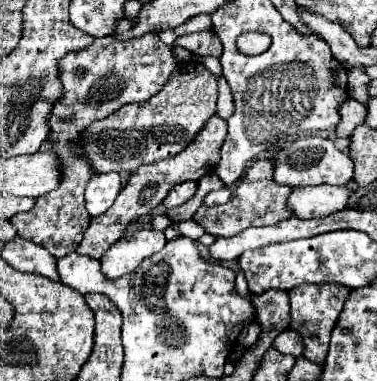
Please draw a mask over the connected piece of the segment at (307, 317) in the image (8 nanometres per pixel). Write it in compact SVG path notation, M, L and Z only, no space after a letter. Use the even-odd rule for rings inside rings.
M300 284L300 288L292 288L290 294L290 312L292 312L292 330L298 330L304 336L304 358L322 364L328 352L330 334L338 322L344 296L348 296L350 288L340 288L340 284Z

